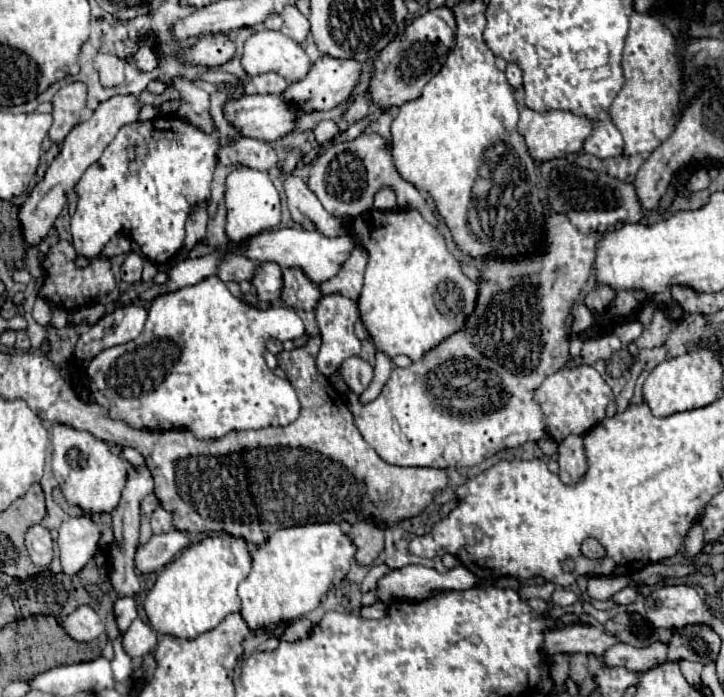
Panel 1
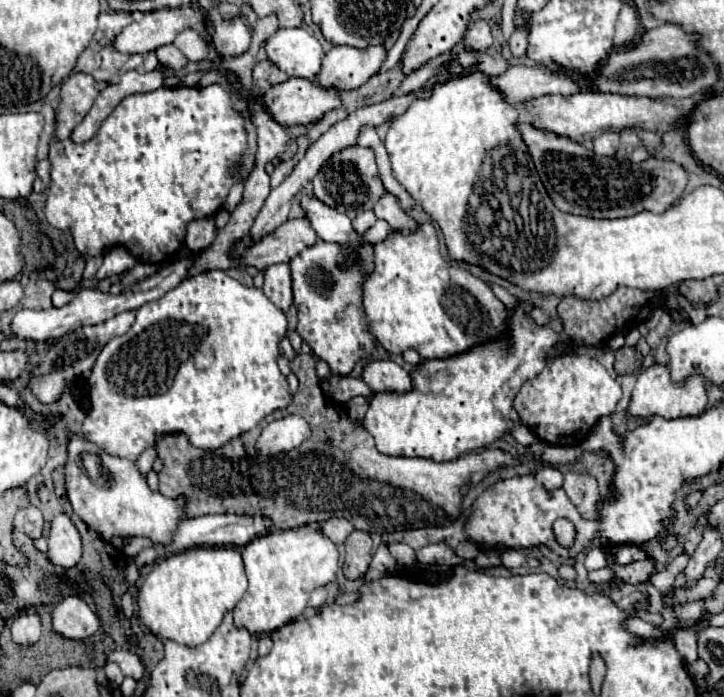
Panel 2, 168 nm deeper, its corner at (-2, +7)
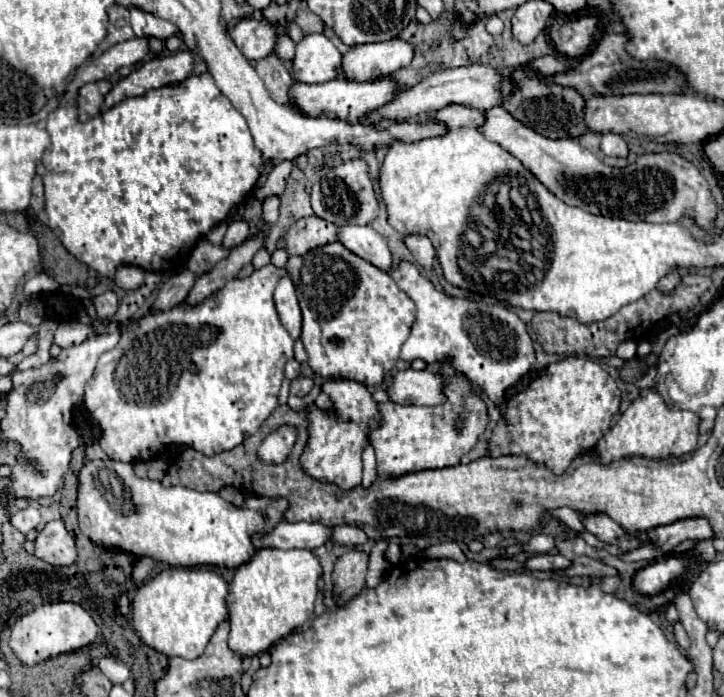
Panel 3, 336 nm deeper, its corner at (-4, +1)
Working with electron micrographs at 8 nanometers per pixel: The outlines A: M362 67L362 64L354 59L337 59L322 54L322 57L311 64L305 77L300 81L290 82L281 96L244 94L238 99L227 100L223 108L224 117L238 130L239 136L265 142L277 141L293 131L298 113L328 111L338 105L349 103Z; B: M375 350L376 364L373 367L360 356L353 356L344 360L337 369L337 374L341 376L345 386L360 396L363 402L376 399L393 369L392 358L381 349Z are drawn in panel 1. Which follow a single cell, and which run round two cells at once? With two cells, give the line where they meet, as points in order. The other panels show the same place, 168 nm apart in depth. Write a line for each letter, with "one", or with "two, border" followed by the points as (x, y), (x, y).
A: two, border (281, 95), (287, 102), (293, 104), (298, 112)
B: two, border (373, 367), (371, 380), (358, 395)

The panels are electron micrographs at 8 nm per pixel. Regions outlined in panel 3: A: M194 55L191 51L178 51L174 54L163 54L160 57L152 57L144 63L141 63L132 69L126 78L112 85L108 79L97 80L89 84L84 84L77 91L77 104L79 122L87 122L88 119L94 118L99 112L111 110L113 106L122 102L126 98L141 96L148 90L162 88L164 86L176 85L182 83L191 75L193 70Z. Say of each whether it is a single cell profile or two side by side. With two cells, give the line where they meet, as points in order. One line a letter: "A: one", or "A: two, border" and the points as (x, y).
A: two, border (113, 85), (103, 98), (100, 104), (100, 111)

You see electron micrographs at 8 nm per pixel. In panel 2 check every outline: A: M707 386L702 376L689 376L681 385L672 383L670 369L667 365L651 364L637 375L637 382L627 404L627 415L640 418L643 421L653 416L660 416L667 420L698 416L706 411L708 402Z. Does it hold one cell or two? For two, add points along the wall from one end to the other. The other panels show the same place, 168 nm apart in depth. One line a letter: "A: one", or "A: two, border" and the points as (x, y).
A: one

